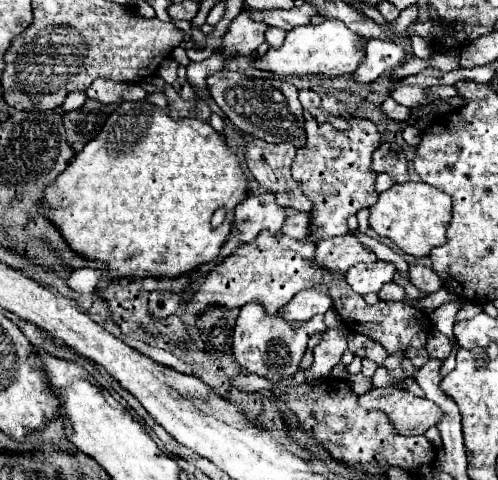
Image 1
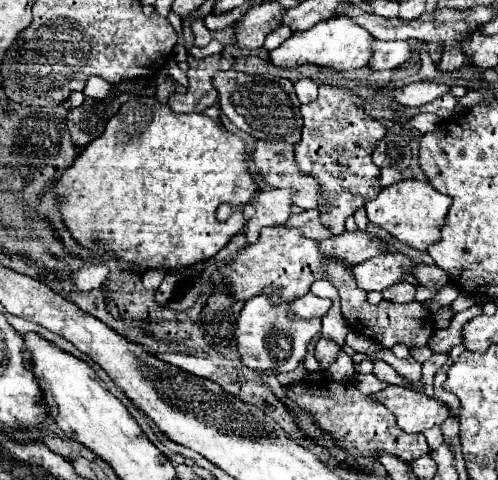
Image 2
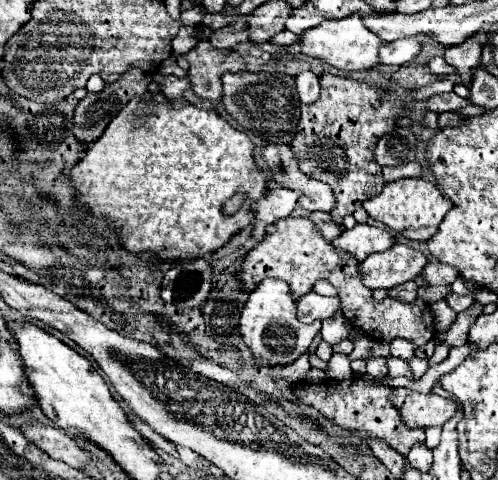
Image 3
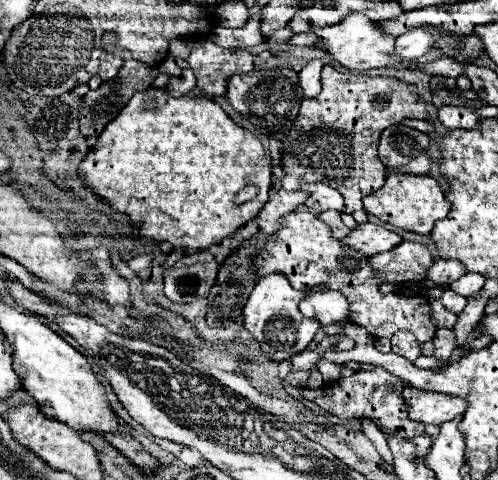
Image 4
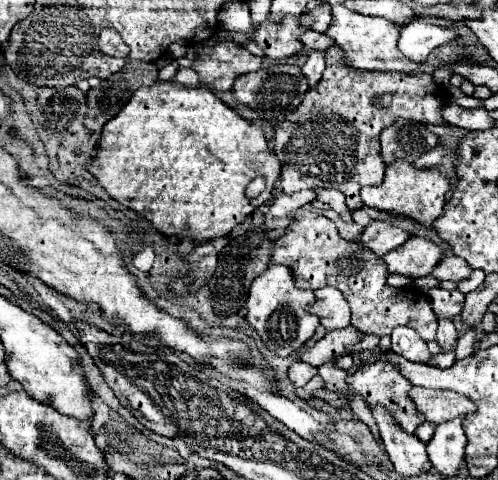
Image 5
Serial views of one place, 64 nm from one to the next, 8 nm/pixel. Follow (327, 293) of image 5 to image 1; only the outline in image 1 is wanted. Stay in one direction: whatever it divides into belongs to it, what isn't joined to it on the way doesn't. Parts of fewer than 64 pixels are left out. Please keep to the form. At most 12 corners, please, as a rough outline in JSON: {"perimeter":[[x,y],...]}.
{"perimeter":[[318,290],[296,294],[278,314],[284,320],[310,320],[326,314],[330,296]]}

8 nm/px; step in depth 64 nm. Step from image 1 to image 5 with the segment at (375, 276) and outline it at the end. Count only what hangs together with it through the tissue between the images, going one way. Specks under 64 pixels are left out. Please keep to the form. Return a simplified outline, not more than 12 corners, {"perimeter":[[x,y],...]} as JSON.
{"perimeter":[[408,238],[380,256],[388,274],[428,276],[442,250],[426,238]]}

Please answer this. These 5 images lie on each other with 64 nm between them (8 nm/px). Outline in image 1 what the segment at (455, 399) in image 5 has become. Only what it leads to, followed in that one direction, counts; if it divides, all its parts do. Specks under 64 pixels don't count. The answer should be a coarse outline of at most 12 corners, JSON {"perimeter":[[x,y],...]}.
{"perimeter":[[394,386],[360,396],[404,436],[424,434],[442,418],[428,398]]}

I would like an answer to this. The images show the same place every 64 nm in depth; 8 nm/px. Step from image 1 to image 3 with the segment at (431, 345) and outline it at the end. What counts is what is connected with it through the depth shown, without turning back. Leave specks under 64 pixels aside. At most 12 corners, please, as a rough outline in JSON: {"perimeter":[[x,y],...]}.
{"perimeter":[[474,302],[460,312],[454,324],[434,336],[448,346],[462,346],[468,340],[472,322],[482,314]]}

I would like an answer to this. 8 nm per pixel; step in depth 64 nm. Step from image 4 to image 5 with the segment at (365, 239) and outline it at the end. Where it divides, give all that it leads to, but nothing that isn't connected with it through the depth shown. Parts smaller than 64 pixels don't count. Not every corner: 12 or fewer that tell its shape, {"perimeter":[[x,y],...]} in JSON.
{"perimeter":[[370,222],[354,242],[378,256],[402,246],[410,234],[392,222]]}

